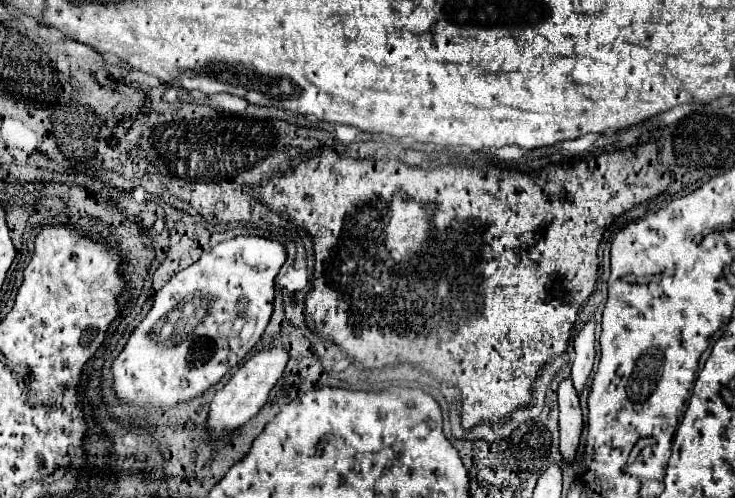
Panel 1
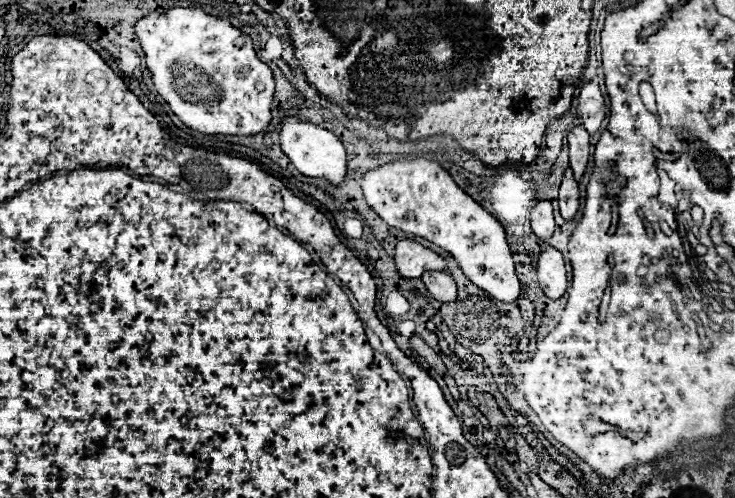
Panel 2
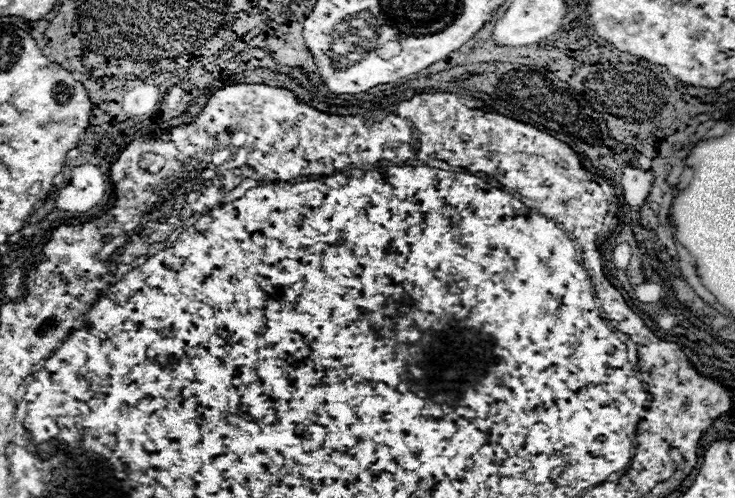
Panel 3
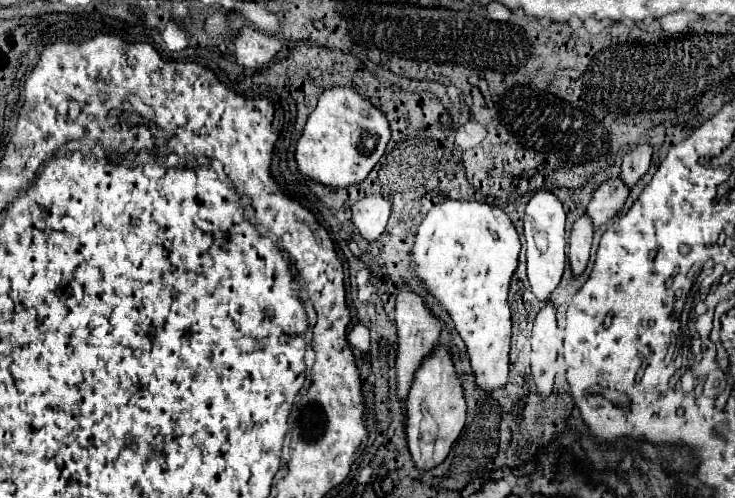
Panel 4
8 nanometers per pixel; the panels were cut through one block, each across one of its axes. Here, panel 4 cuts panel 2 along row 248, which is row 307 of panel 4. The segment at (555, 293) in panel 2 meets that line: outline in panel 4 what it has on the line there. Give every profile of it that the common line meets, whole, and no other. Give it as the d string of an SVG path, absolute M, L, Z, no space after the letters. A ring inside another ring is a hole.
M548 302L536 316L532 328L532 378L542 398L552 392L558 350L562 348L556 330L556 308Z

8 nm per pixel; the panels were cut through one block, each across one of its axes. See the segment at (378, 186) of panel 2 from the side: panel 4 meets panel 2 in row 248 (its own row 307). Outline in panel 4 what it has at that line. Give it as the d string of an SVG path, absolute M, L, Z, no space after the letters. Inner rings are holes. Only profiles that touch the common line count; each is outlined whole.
M444 200L422 220L412 248L414 270L428 290L450 312L464 338L476 382L486 392L508 382L510 306L508 288L518 266L520 238L508 214L494 204L474 200Z

